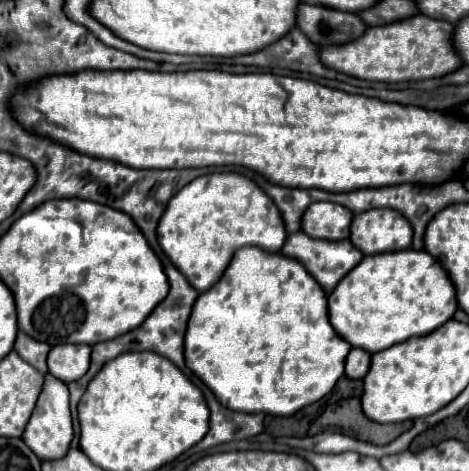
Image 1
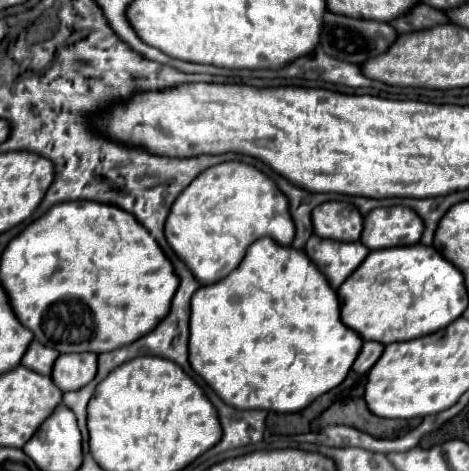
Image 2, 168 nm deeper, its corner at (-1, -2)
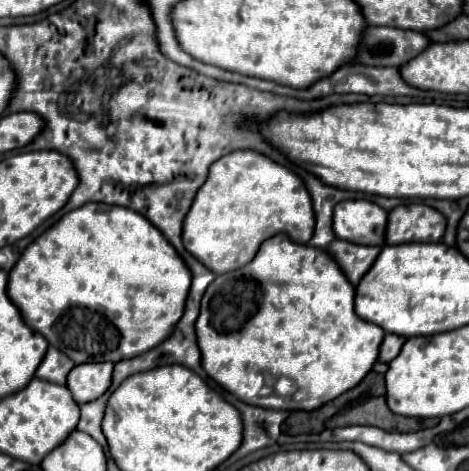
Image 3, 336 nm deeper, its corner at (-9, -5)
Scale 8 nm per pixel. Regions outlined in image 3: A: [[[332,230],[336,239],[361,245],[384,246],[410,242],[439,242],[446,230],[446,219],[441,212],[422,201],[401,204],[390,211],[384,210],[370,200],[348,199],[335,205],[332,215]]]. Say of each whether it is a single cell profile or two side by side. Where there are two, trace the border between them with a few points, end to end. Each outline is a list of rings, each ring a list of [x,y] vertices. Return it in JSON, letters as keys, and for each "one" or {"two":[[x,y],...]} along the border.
{"A":{"two":[[388,211],[384,232],[385,244]]}}

